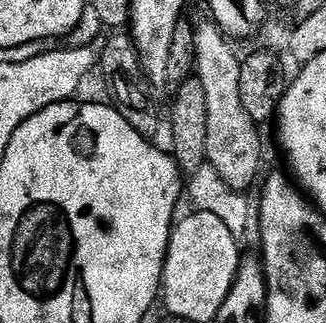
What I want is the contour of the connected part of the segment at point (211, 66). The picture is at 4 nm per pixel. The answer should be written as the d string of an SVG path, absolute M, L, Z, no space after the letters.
M220 30L196 31L194 53L195 75L203 89L209 87L207 101L207 139L204 158L225 179L234 191L245 193L261 171L261 135L258 124L253 122L241 96L241 65L228 38Z

